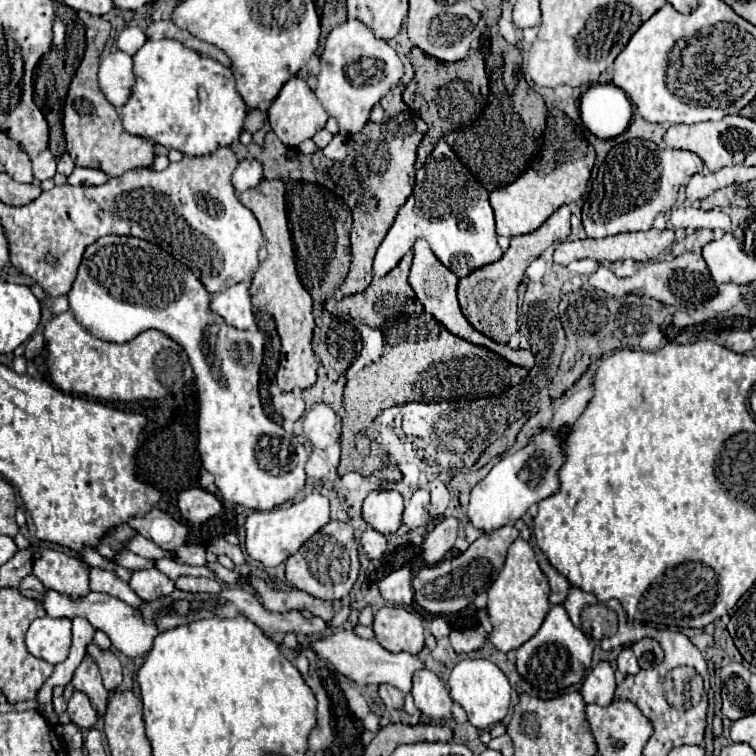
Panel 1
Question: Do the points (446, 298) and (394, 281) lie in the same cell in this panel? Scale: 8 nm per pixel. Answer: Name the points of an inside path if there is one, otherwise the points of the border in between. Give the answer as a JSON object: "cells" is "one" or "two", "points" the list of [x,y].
{"cells":"two","points":[[412,250],[413,261],[409,272],[409,282],[412,286],[412,289],[414,290],[414,293],[416,294],[416,297],[424,306],[424,311]]}

